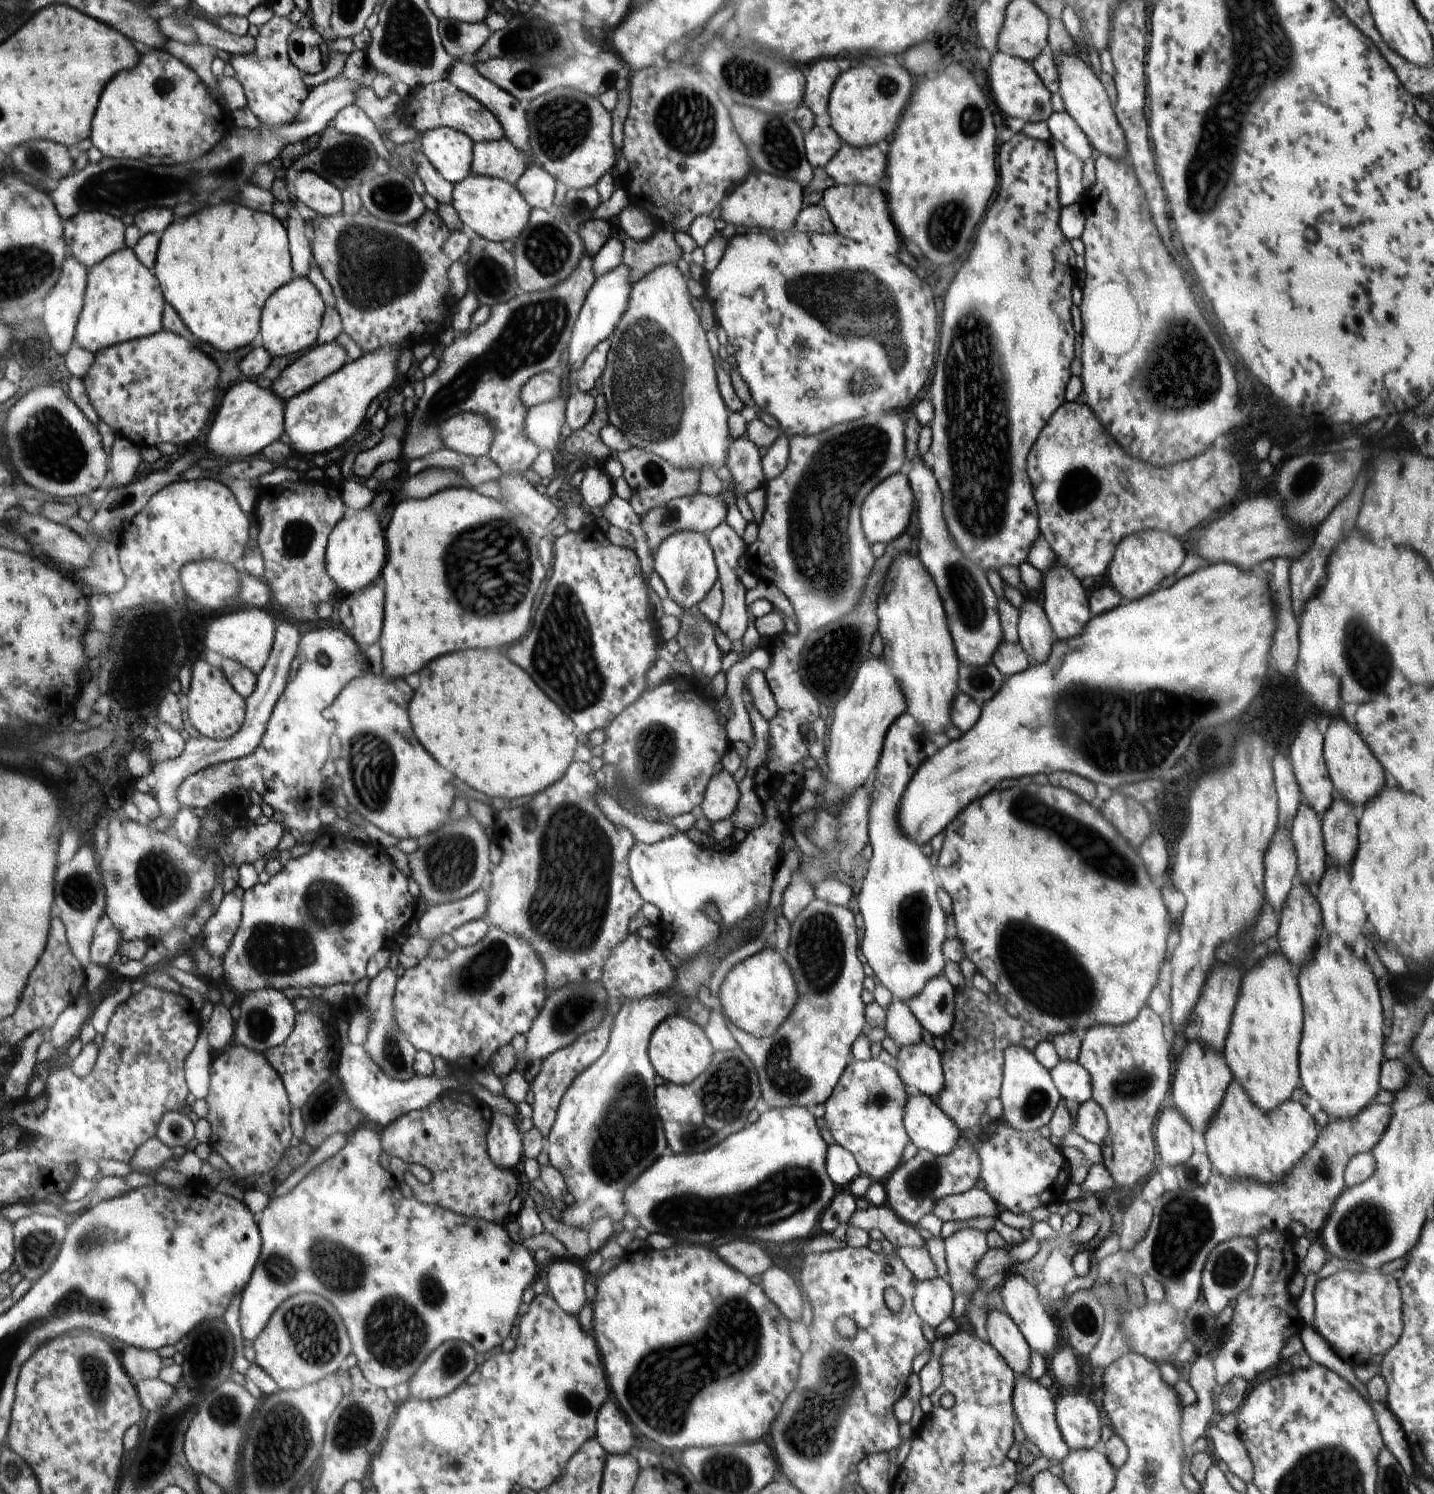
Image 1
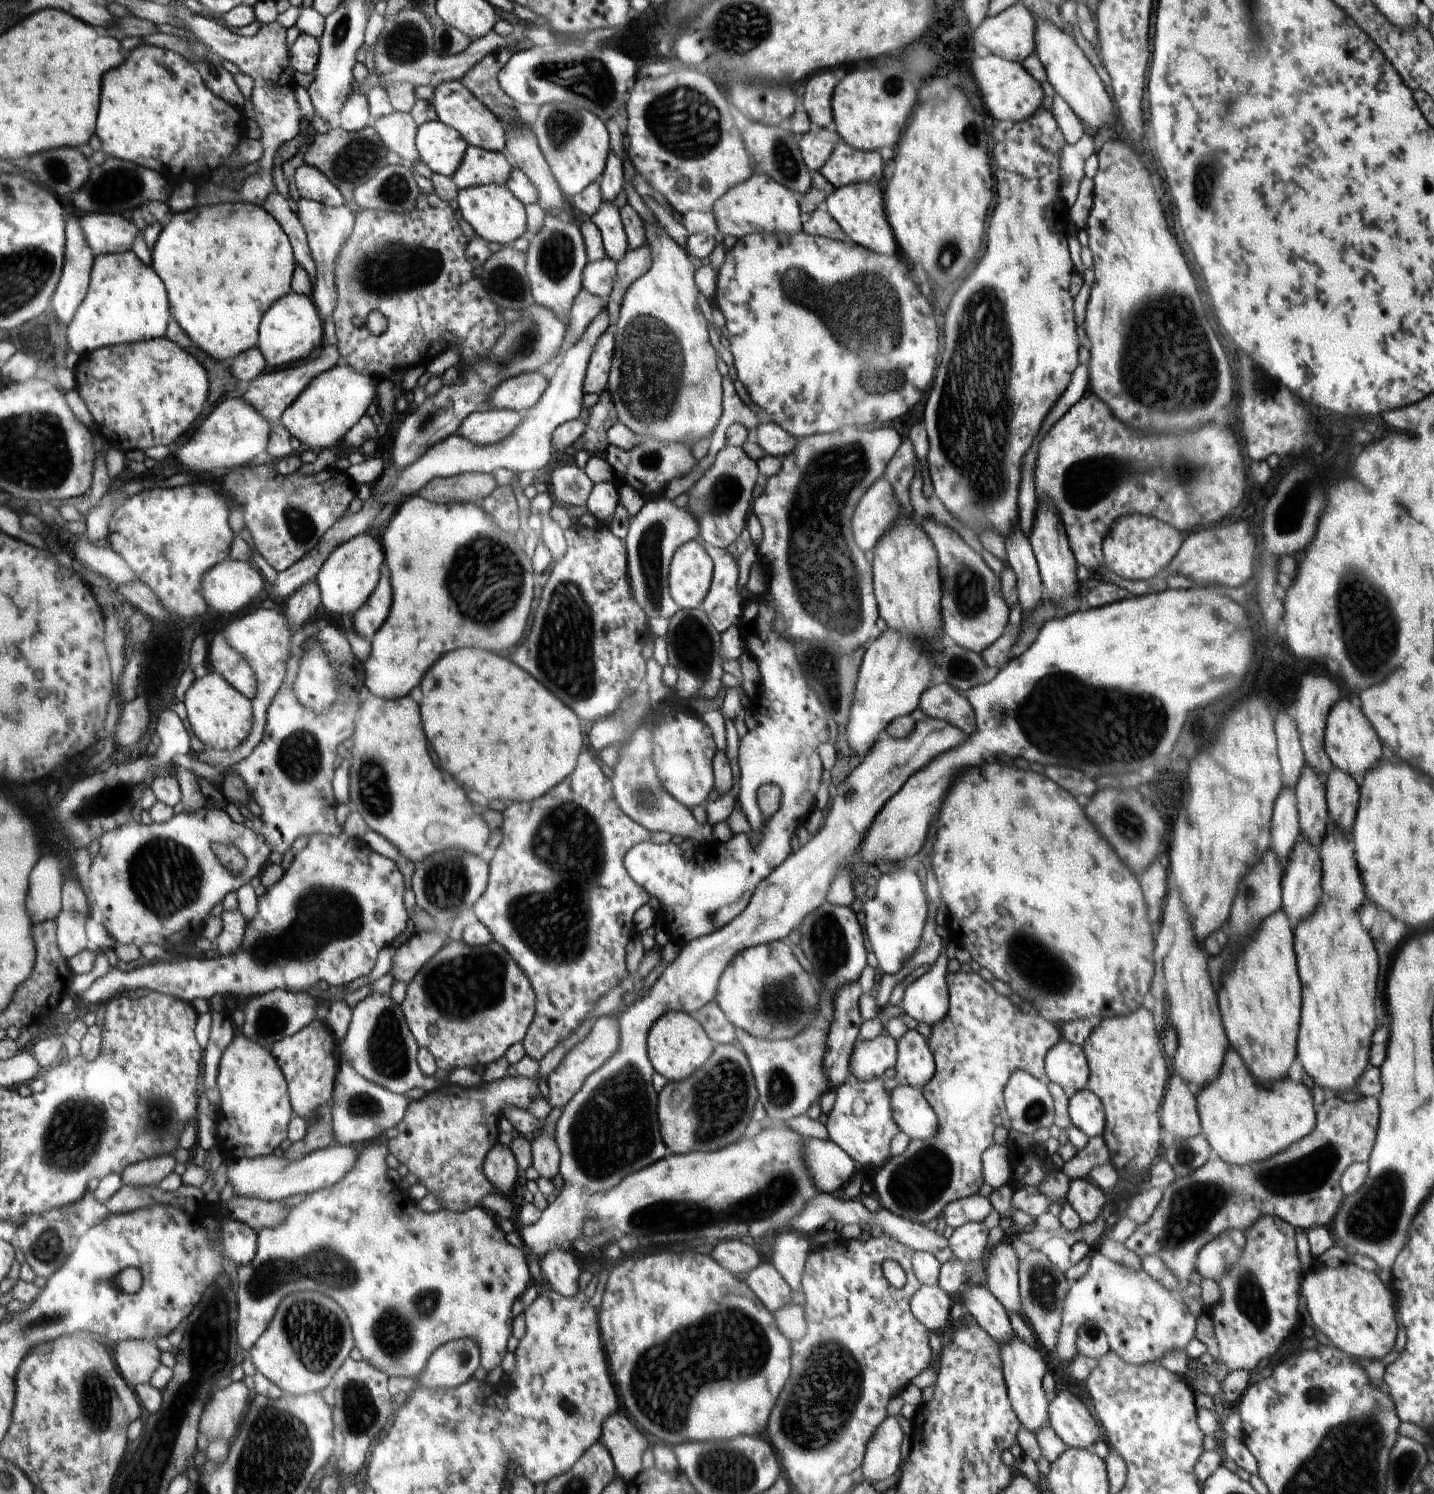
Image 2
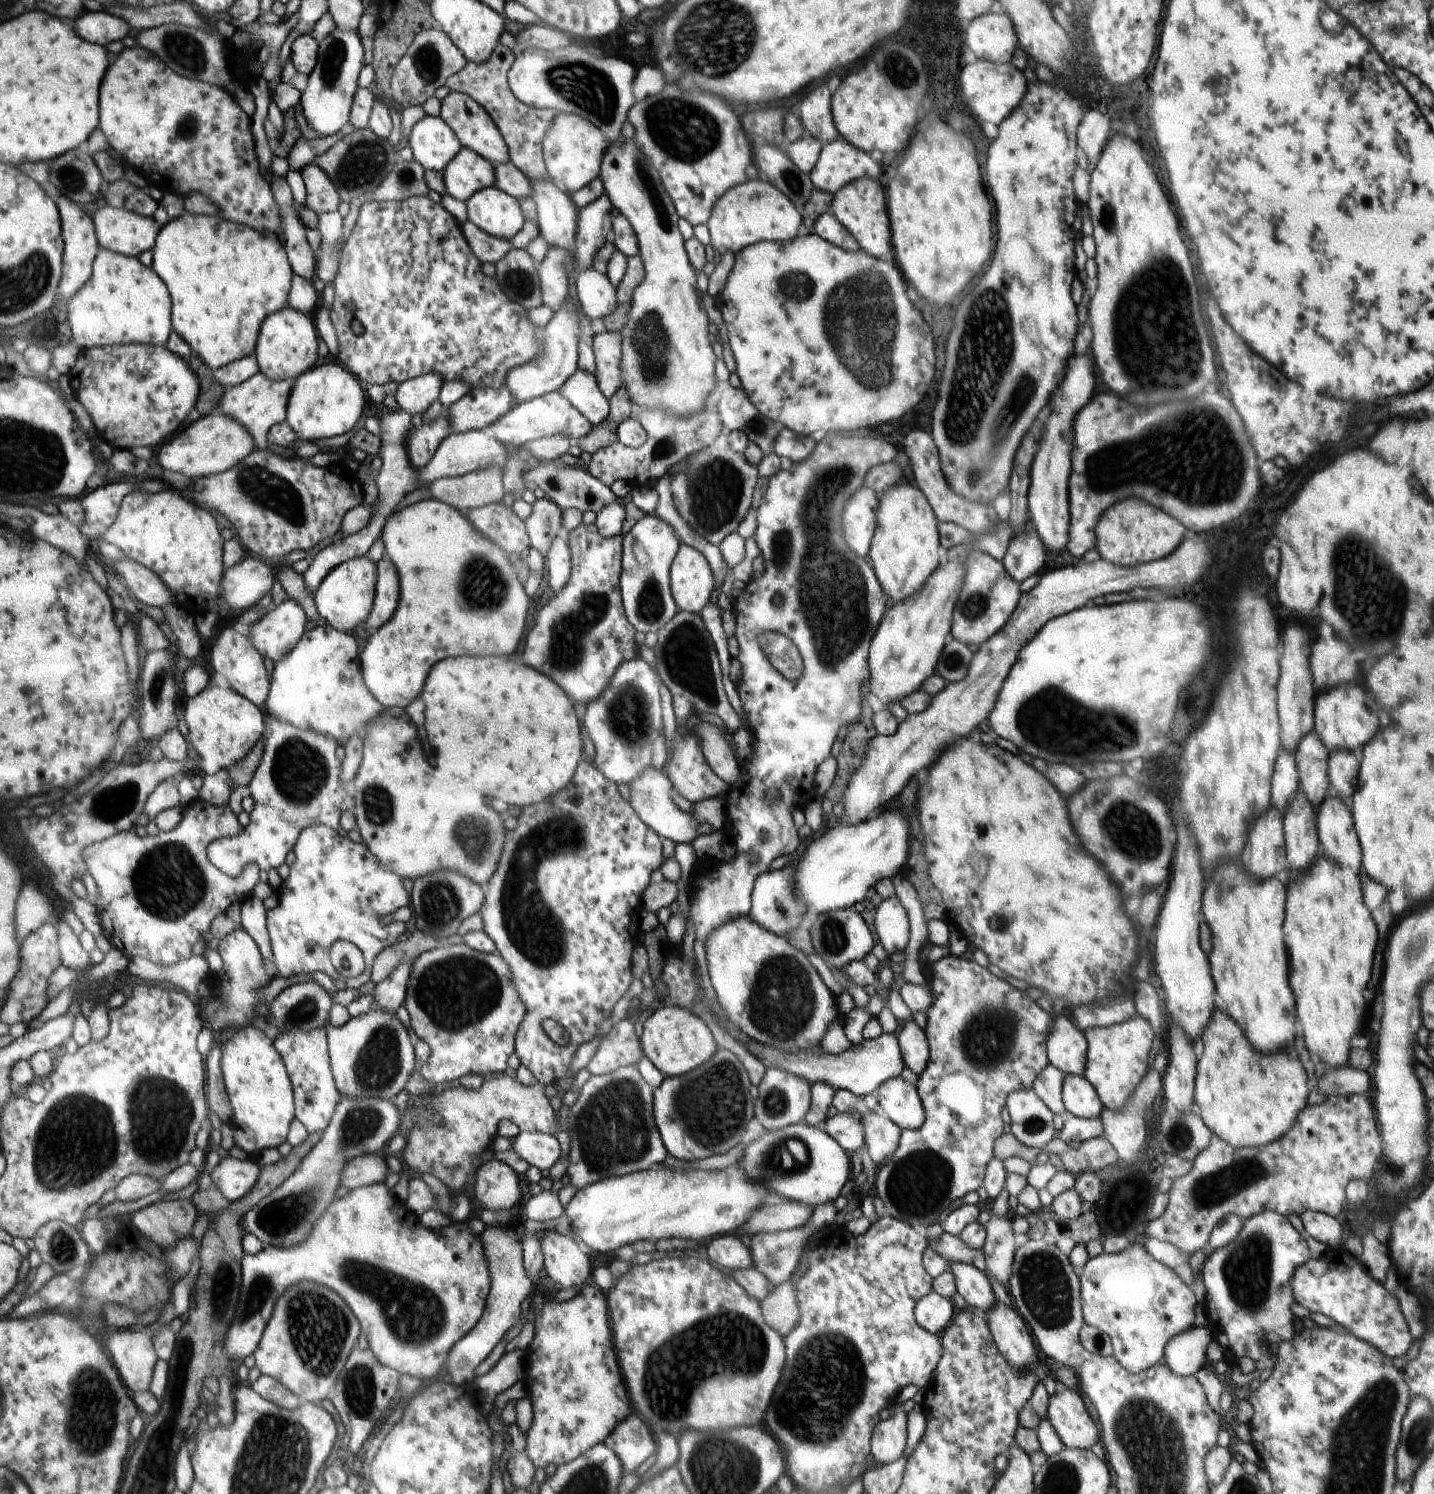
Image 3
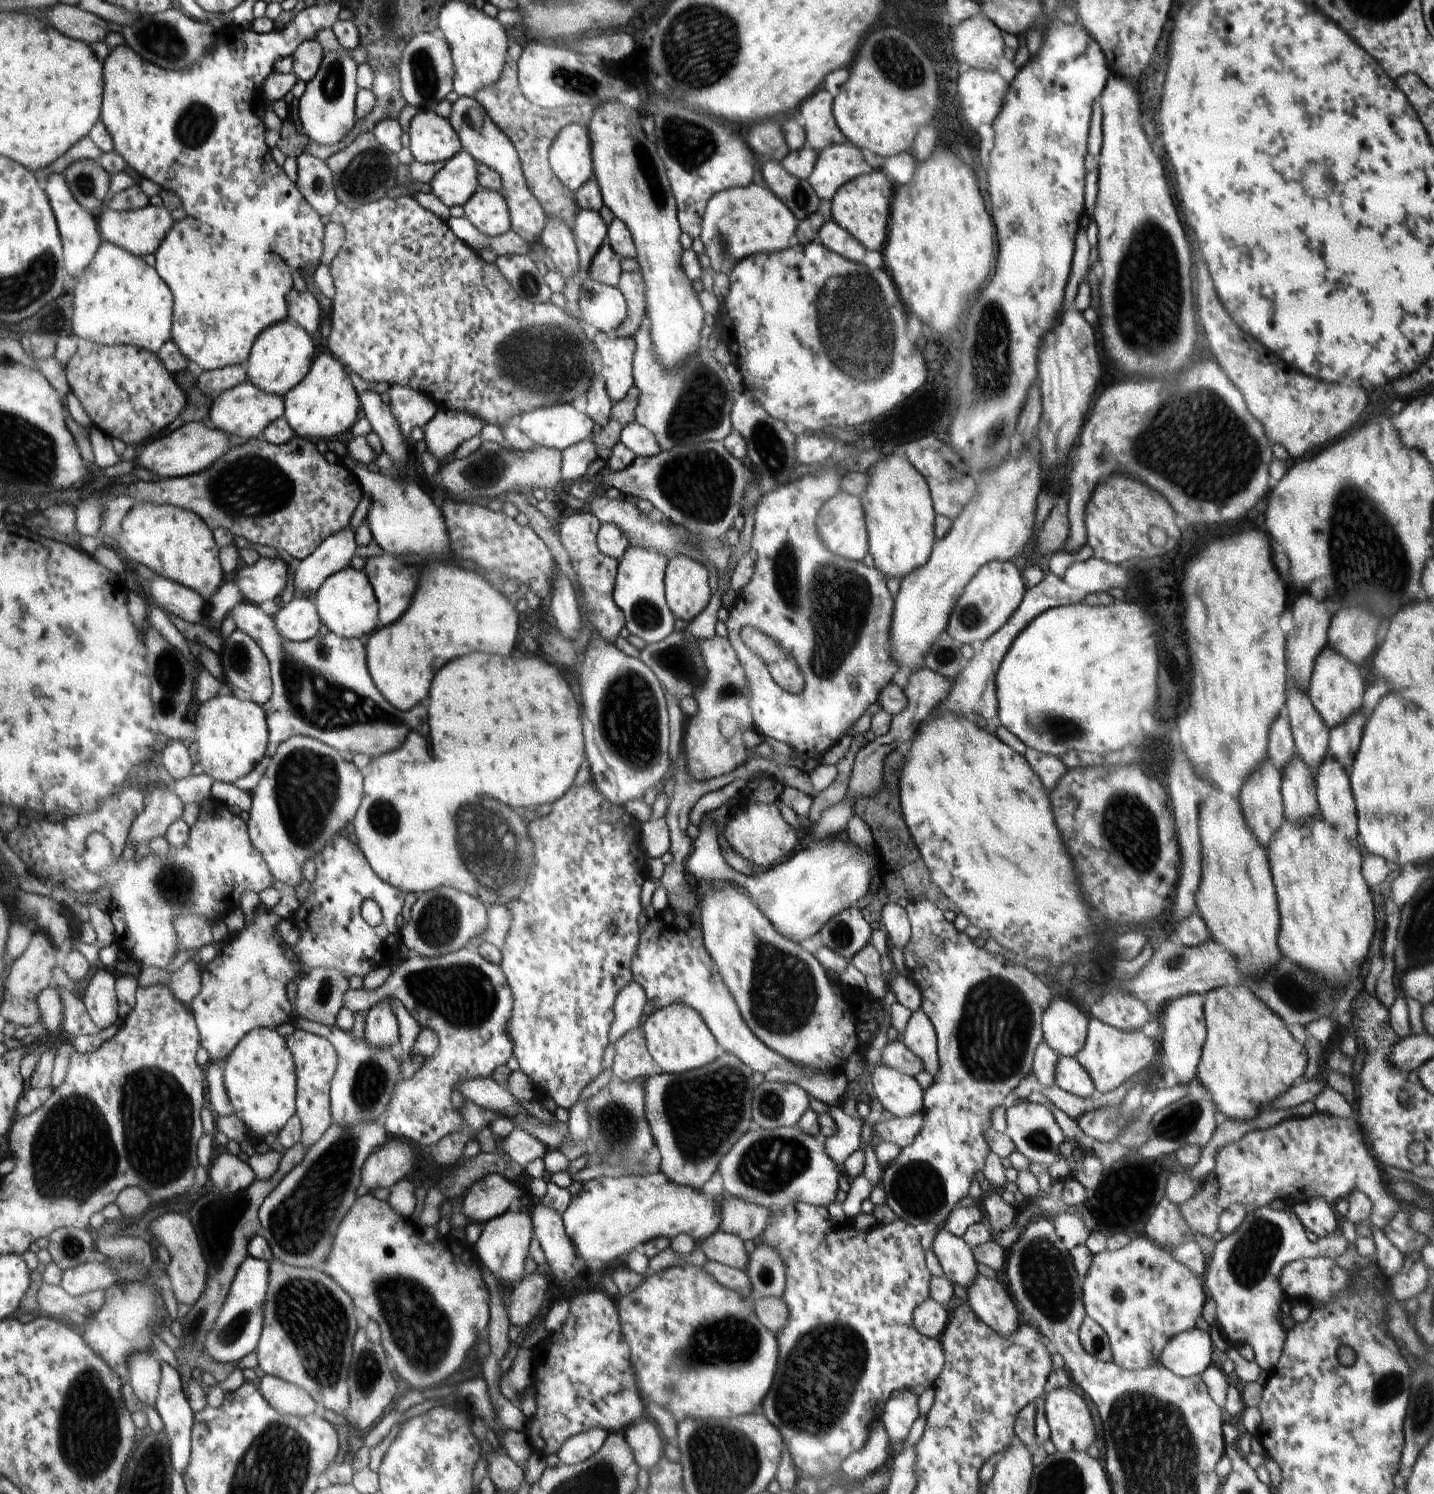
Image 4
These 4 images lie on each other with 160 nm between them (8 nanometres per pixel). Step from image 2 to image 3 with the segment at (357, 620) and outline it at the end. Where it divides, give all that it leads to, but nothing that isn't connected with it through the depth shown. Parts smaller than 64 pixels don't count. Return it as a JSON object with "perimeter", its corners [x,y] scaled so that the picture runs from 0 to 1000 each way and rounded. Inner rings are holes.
{"perimeter":[[[264,375],[264,395],[262,396],[262,404],[257,412],[255,419],[264,422],[272,416],[279,400],[278,383],[272,375]]]}

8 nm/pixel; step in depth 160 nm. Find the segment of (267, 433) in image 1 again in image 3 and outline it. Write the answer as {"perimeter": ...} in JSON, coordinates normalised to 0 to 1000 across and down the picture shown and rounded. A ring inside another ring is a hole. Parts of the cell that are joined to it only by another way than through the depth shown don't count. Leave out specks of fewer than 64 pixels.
{"perimeter":[[[152,275],[139,279],[131,286],[123,290],[123,292],[121,292],[116,299],[112,299],[109,304],[110,309],[114,314],[126,316],[135,321],[148,319],[158,316],[179,301],[179,299],[177,295],[176,297],[176,294],[175,290],[169,284]]]}

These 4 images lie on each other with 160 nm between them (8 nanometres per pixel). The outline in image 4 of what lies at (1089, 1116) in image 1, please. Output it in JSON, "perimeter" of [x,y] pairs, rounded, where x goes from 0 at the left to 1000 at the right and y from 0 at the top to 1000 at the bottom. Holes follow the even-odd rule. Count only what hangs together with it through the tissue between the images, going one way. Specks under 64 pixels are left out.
{"perimeter":[[[738,707],[736,716],[736,726],[753,735],[765,733],[762,722],[750,707]]]}

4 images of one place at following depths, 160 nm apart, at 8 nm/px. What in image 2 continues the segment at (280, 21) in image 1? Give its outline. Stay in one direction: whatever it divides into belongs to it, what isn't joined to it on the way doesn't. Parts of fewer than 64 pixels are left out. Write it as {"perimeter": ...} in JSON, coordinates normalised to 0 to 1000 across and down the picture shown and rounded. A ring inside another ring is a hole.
{"perimeter":[[[128,3],[120,5],[123,12],[128,16],[130,20],[138,24],[138,26],[143,29],[148,34],[149,37],[156,39],[165,44],[169,50],[174,51],[177,54],[177,60],[174,67],[177,70],[177,81],[183,86],[180,92],[184,100],[183,106],[180,107],[181,113],[178,116],[169,120],[167,127],[165,128],[163,136],[175,136],[183,138],[185,133],[192,129],[192,123],[190,119],[191,115],[191,104],[195,99],[195,96],[204,94],[209,88],[209,80],[211,78],[208,67],[206,67],[206,60],[208,56],[206,54],[206,48],[202,42],[202,33],[200,31],[200,19],[194,13],[189,16],[181,17],[180,23],[177,25],[166,24],[152,16],[151,13],[142,12],[135,9]]]}

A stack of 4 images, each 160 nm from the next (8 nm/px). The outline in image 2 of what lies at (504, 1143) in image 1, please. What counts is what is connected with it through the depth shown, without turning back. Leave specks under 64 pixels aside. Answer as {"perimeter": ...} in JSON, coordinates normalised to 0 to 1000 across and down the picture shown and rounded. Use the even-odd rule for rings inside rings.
{"perimeter":[[[346,766],[340,774],[337,783],[338,787],[343,791],[346,799],[354,801],[358,795],[358,791],[361,790],[359,772],[357,771],[356,767]]]}

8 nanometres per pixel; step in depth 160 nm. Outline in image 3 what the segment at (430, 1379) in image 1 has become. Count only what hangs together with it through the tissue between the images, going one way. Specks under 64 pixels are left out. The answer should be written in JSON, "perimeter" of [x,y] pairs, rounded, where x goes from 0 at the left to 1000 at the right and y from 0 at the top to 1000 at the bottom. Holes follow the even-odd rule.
{"perimeter":[[[339,821],[334,827],[337,832],[337,837],[340,841],[340,847],[342,851],[342,862],[342,869],[340,869],[339,877],[336,882],[326,894],[315,903],[312,913],[311,924],[316,925],[317,927],[325,928],[329,926],[331,917],[333,914],[340,909],[343,903],[351,896],[353,892],[363,884],[363,874],[365,869],[368,869],[371,863],[371,857],[367,854],[364,847],[365,834],[363,834],[361,827],[357,823],[351,823],[351,821]]]}

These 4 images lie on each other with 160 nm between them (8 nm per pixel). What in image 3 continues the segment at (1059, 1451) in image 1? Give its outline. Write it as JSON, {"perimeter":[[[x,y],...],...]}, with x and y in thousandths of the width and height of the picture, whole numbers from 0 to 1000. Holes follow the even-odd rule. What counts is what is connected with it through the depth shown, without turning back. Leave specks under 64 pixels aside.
{"perimeter":[[[695,870],[687,880],[691,894],[702,910],[708,915],[718,914],[725,910],[721,897],[713,882],[706,874]]]}

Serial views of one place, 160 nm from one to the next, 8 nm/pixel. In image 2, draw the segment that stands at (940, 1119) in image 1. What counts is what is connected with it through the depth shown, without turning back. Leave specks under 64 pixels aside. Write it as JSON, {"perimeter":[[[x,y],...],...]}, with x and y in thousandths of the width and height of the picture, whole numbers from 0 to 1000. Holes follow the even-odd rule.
{"perimeter":[[[627,726],[620,731],[622,748],[635,762],[647,763],[654,755],[652,744],[642,728]]]}

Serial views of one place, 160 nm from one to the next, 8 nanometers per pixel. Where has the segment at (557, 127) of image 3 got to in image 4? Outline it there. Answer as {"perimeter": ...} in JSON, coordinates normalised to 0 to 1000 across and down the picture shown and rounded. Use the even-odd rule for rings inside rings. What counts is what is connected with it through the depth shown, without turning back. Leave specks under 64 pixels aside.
{"perimeter":[[[399,82],[389,88],[383,99],[383,110],[391,122],[400,129],[413,119],[414,108],[409,84]]]}

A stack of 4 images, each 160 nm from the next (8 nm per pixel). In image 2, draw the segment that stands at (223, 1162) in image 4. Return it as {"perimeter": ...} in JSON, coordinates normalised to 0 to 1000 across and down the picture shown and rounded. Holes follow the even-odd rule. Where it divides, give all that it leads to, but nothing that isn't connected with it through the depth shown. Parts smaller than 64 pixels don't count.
{"perimeter":[[[232,766],[220,770],[211,776],[199,776],[199,774],[185,774],[158,777],[159,792],[163,795],[164,801],[172,801],[189,805],[208,799],[218,799],[225,795],[232,795],[247,782],[250,771],[245,767]]]}

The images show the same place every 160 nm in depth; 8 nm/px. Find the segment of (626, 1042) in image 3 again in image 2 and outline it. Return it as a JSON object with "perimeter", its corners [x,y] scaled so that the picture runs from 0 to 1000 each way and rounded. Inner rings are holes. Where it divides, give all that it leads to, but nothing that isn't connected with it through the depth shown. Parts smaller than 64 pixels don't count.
{"perimeter":[[[425,680],[416,682],[414,684],[413,689],[410,691],[410,693],[406,697],[403,697],[400,701],[397,701],[397,704],[393,707],[393,709],[391,711],[391,714],[382,720],[383,732],[381,736],[384,742],[393,741],[397,737],[397,735],[404,730],[406,726],[407,726],[407,723],[413,718],[417,716],[423,710],[426,709],[432,701],[432,683]]]}

